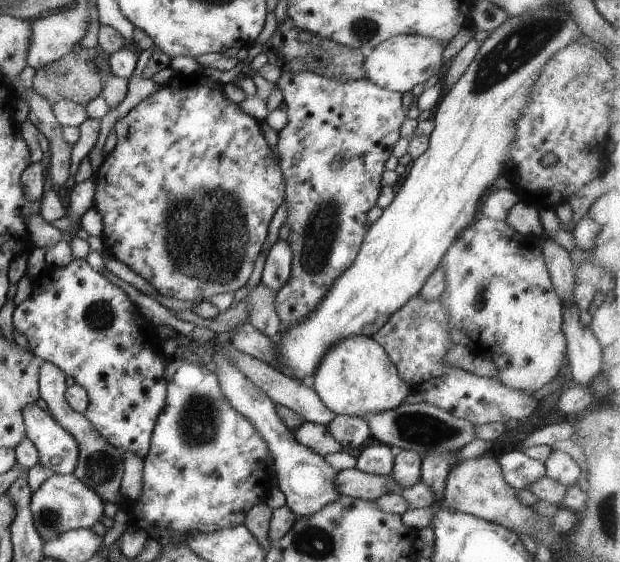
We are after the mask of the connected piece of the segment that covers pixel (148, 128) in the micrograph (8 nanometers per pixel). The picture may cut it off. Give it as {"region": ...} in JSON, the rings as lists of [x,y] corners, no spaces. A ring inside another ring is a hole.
{"region":[[[201,69],[191,75],[173,73],[167,83],[160,85],[149,96],[134,105],[122,119],[114,123],[116,145],[103,157],[100,167],[92,174],[96,185],[93,207],[102,219],[101,241],[103,252],[111,259],[122,263],[147,281],[159,294],[182,301],[207,300],[212,295],[234,293],[247,282],[267,235],[267,228],[276,209],[283,203],[285,176],[280,169],[279,158],[272,153],[274,137],[264,121],[242,113],[238,103],[228,100],[223,85],[212,81]]]}

